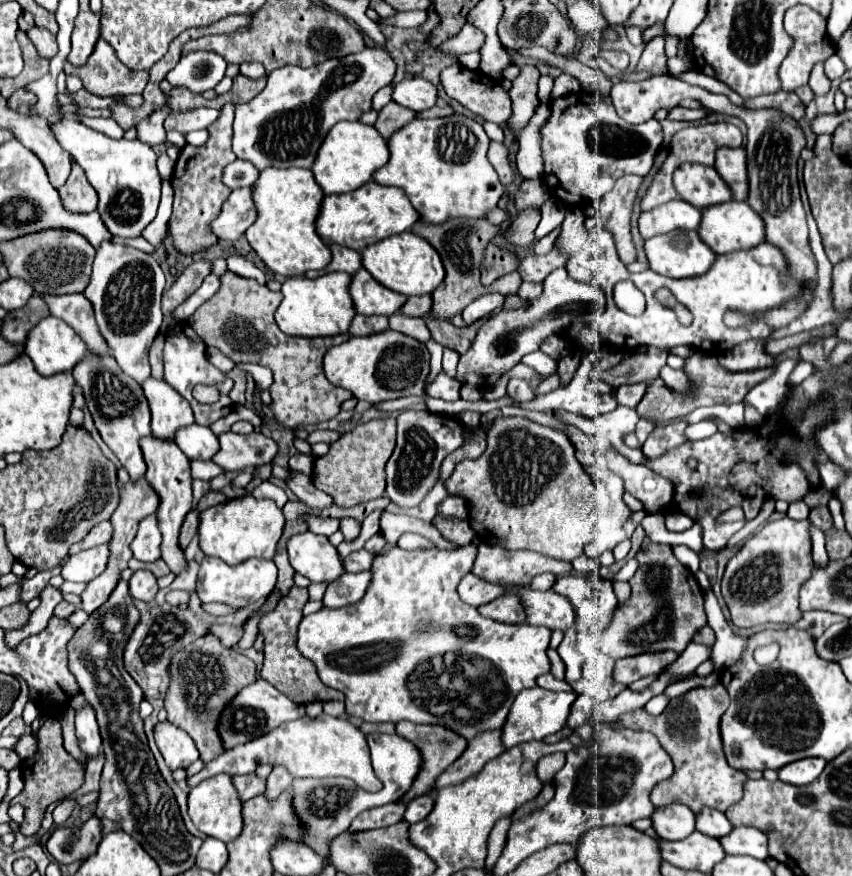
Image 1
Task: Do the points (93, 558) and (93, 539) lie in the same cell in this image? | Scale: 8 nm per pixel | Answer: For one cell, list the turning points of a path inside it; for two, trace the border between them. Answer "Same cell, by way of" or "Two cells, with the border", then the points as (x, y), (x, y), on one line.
Two cells, with the border (69, 556), (77, 555), (78, 553), (84, 552), (85, 550), (91, 548), (99, 547), (100, 545), (109, 544)

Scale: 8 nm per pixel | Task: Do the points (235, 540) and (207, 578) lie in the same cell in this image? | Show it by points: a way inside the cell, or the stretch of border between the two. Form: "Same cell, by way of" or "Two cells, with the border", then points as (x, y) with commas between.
Two cells, with the border (205, 556), (217, 557), (224, 561), (224, 563), (233, 566), (239, 565), (242, 561), (247, 561), (251, 558), (273, 560)

